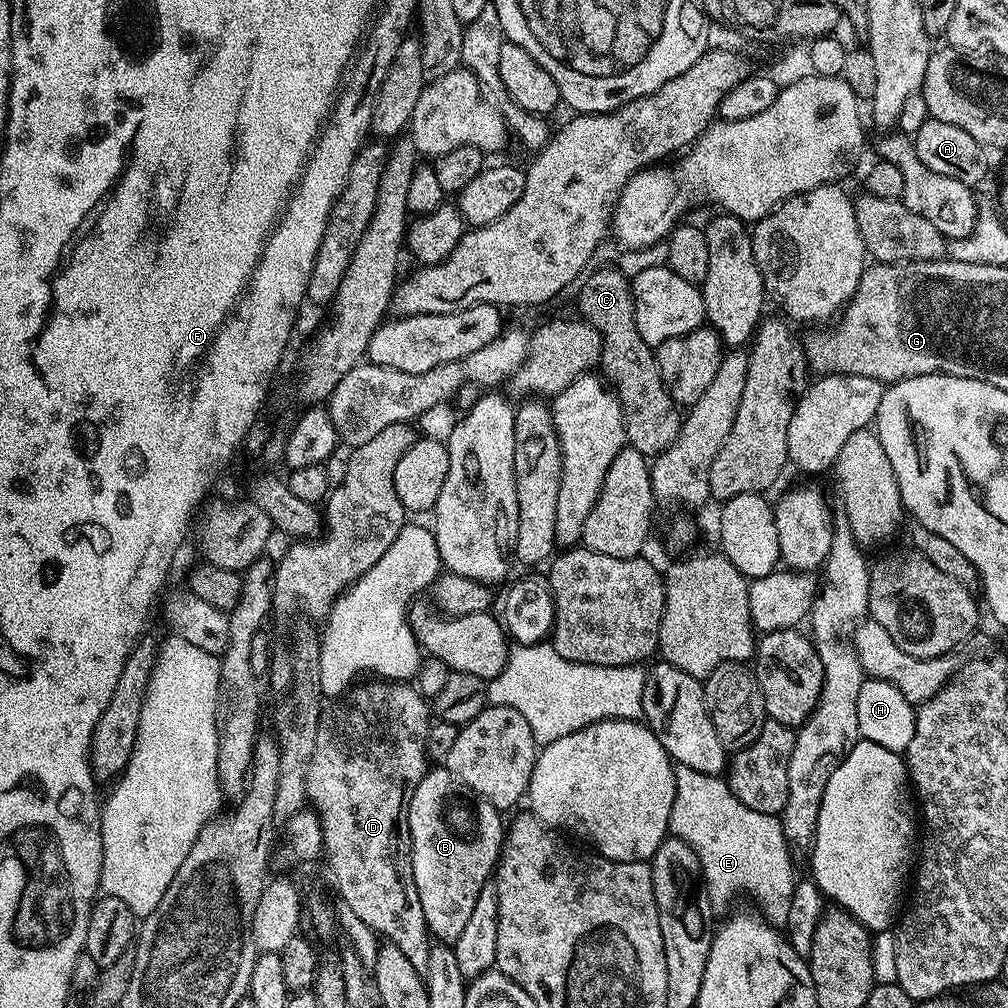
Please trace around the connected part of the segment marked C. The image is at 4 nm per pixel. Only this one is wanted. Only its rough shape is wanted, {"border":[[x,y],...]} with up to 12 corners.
{"border":[[583,277],[579,315],[600,331],[598,368],[627,443],[655,458],[682,412],[638,334],[629,277]]}

